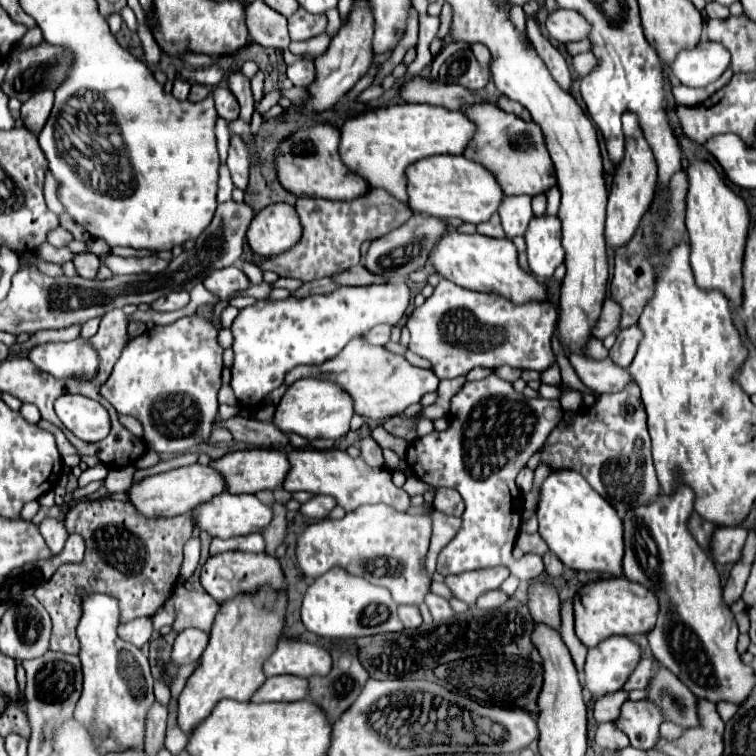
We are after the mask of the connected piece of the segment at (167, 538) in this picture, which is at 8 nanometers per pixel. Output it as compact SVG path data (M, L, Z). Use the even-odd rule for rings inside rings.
M82 499L66 515L68 533L78 533L86 541L86 555L82 563L66 563L56 569L50 581L36 589L36 599L52 617L50 651L78 655L76 628L80 621L78 589L94 593L110 593L120 599L122 623L136 617L152 617L166 597L174 591L182 567L182 547L192 535L192 521L188 515L178 517L146 517L134 505L116 499Z

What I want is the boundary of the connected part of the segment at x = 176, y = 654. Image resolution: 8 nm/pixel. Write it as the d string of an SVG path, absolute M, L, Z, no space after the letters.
M184 629L178 633L176 641L174 641L174 649L172 649L172 661L174 665L186 665L186 663L194 663L200 659L202 651L208 645L208 635L202 633L200 629Z

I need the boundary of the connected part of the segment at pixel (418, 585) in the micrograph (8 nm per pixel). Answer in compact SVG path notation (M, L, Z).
M362 505L342 519L322 519L308 525L296 537L296 559L310 579L324 575L332 567L342 567L374 585L386 587L398 605L420 605L430 591L424 573L424 557L432 537L432 519L398 513L386 505Z

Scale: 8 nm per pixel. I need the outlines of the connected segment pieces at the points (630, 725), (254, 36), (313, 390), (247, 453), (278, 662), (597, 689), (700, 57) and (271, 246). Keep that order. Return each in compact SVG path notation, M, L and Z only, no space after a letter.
M626 701L616 725L626 731L630 745L638 749L652 749L658 739L658 729L664 721L662 709L654 701Z
M254 1L246 5L246 23L250 39L254 43L272 49L286 49L290 45L286 17L280 15L278 23L278 13L270 9L264 1Z
M316 377L298 379L290 385L286 395L276 407L274 425L284 433L296 433L306 439L340 439L350 431L350 419L354 415L354 399L334 381L322 381Z
M266 447L232 451L218 461L210 461L210 465L214 465L226 477L226 483L230 485L228 489L230 493L258 493L264 489L278 489L284 485L286 473L290 471L290 461L286 451L266 449Z
M278 641L274 653L264 661L266 677L274 675L298 675L298 677L312 677L314 673L326 675L330 673L332 659L326 649L306 643L306 641Z
M612 635L588 651L584 665L586 689L596 695L616 693L624 687L642 659L642 647L626 635Z
M700 41L694 49L682 49L672 61L674 77L686 87L706 87L730 65L728 49L722 43Z
M274 203L254 215L248 227L248 245L262 257L274 257L294 247L302 237L300 217L290 203Z

